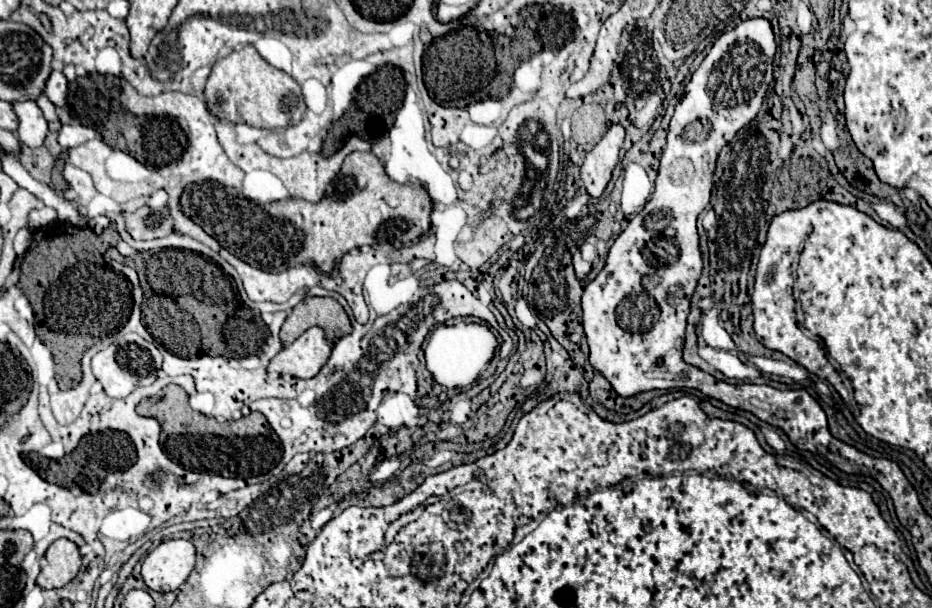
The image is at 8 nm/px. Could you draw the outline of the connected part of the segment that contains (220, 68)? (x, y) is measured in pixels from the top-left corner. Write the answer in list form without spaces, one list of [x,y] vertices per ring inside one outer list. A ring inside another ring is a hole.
[[[244,45],[240,51],[230,53],[212,67],[204,97],[208,109],[218,117],[234,123],[248,123],[258,129],[278,129],[294,125],[306,111],[300,85],[288,73],[264,61],[252,45]]]

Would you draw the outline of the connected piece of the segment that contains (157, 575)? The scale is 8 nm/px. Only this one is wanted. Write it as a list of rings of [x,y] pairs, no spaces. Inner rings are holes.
[[[186,539],[162,541],[142,563],[142,579],[154,591],[176,591],[194,569],[196,549]]]

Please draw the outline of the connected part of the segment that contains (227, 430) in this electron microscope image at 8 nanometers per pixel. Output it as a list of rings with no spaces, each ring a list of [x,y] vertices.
[[[168,385],[164,395],[156,403],[144,401],[138,407],[144,417],[154,417],[162,425],[160,445],[164,453],[178,465],[198,473],[216,473],[222,477],[252,477],[270,473],[282,459],[284,449],[278,435],[268,427],[268,421],[260,413],[250,413],[240,421],[216,421],[194,411],[188,405],[188,393],[178,385]]]

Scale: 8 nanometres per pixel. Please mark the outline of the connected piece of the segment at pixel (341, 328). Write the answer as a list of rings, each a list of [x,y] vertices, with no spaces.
[[[306,297],[300,301],[280,329],[282,343],[296,341],[306,329],[322,327],[328,339],[338,339],[352,331],[350,319],[342,305],[332,297]]]

